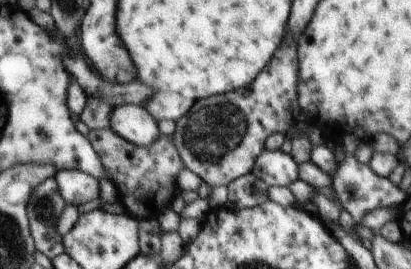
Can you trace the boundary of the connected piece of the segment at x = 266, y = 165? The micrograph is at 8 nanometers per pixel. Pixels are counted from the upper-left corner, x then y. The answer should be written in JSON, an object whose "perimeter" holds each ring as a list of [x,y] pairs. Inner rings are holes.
{"perimeter":[[[266,148],[258,158],[253,172],[257,179],[265,181],[269,187],[289,187],[291,183],[300,179],[300,165],[280,149],[269,151]]]}

